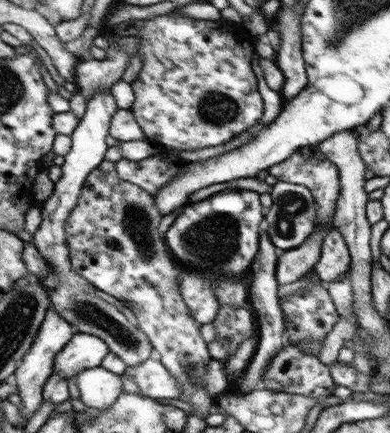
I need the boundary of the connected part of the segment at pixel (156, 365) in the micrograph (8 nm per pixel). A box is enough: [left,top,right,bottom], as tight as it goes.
[124,356,183,399]

